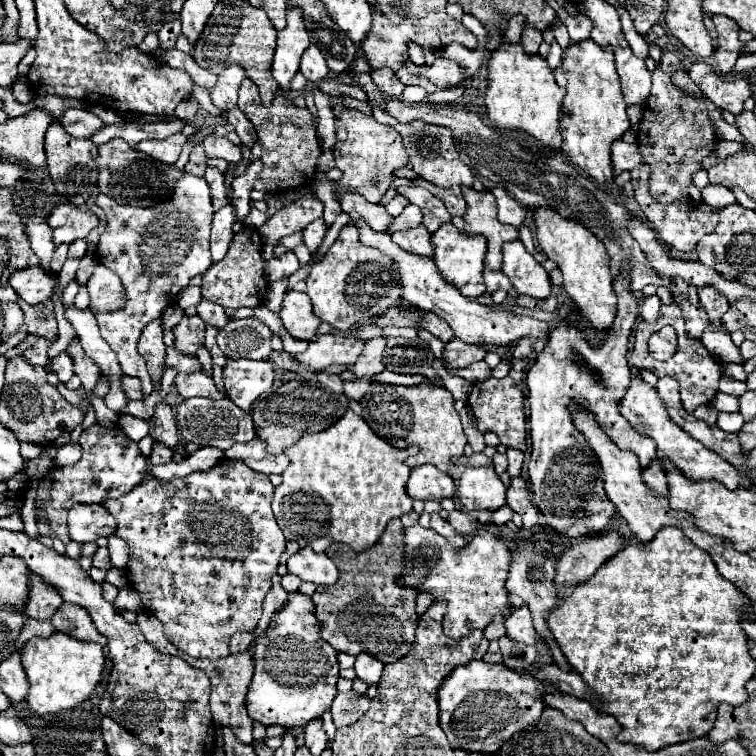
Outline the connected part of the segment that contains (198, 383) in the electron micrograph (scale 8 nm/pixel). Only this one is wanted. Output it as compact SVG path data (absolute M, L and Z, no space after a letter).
M196 371L196 373L190 373L190 375L178 373L176 379L174 379L174 385L176 385L178 393L180 393L184 399L190 399L190 397L222 399L222 397L224 397L224 395L216 389L212 377L208 377L208 375L202 373L202 371Z

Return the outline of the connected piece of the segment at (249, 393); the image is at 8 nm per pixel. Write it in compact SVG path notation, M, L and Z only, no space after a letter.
M228 361L224 367L224 387L228 397L244 411L250 411L252 403L272 387L274 369L270 361Z

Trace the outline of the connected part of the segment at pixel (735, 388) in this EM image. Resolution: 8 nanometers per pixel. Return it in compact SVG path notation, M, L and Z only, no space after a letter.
M722 377L720 379L720 387L718 387L722 393L728 393L728 395L740 395L740 393L746 393L748 391L748 387L746 387L746 383L744 381L736 381L736 379L732 379L732 377Z

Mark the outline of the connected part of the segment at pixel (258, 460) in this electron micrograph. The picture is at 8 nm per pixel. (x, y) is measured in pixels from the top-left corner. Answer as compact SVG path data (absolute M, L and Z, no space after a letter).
M258 437L246 443L234 443L230 449L224 451L224 457L228 459L242 459L250 469L272 475L272 473L282 473L288 467L288 457L284 453L280 455L270 455L266 451L264 441Z

